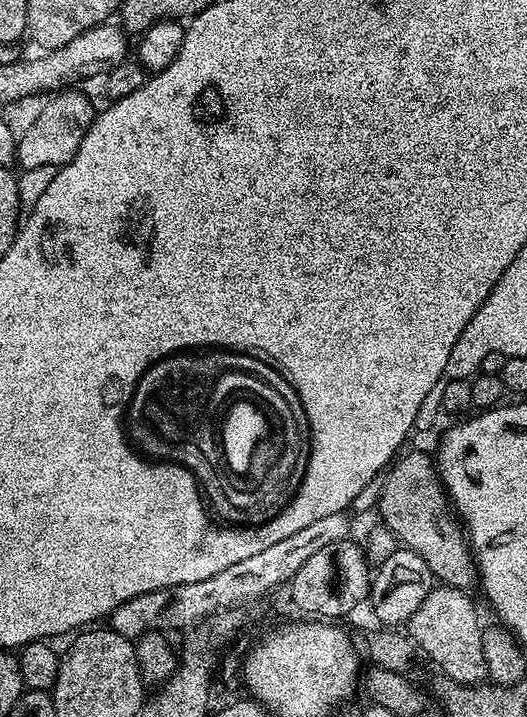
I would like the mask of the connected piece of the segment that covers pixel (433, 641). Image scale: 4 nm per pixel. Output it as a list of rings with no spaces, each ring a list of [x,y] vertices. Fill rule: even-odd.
[[[433,587],[406,625],[413,645],[419,651],[421,648],[444,671],[441,673],[456,684],[478,684],[488,675],[482,654],[482,623],[475,602],[468,595],[458,588]]]

